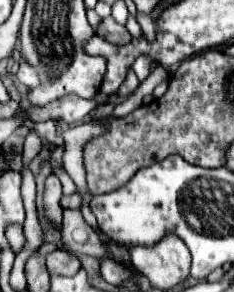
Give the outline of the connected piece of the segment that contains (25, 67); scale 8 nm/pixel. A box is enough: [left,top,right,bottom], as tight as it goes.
[16,61,40,89]

